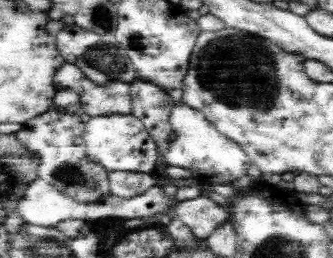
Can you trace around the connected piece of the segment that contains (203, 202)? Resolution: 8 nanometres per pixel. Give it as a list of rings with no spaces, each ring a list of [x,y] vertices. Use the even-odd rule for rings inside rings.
[[[206,195],[178,203],[176,213],[178,219],[182,219],[184,225],[192,229],[192,235],[198,241],[206,241],[220,225],[232,223],[230,211]]]

